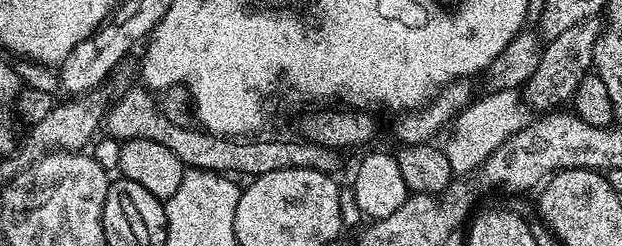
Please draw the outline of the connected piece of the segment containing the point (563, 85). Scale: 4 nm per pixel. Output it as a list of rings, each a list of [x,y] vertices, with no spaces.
[[[598,18],[587,19],[550,40],[540,54],[536,70],[521,89],[522,102],[528,108],[539,110],[539,113],[558,108],[565,100],[568,102],[574,96],[581,77],[592,68],[592,53],[601,31],[602,24]]]

